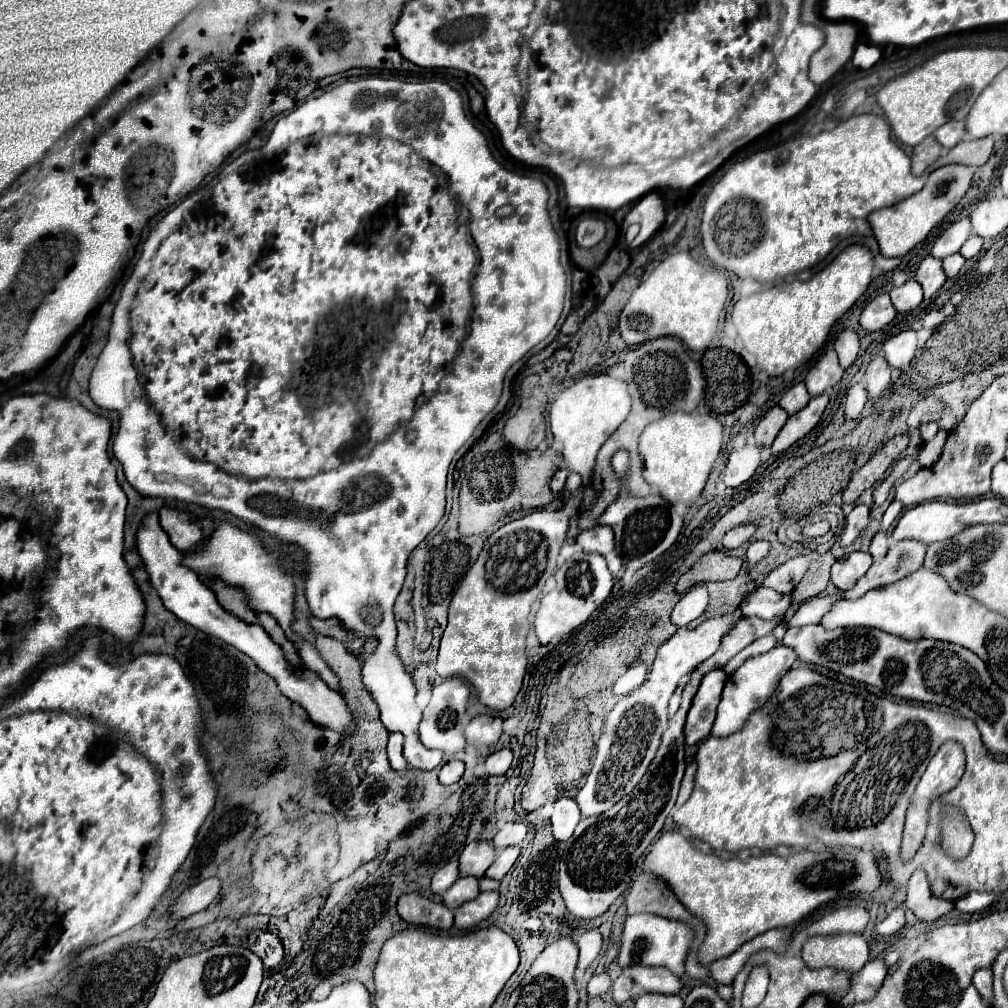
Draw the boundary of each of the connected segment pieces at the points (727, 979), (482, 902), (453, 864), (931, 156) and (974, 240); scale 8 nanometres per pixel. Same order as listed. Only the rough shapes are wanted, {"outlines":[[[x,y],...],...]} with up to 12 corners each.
{"outlines":[[[755,941],[711,965],[717,983],[731,985],[747,957],[759,947]],[[497,891],[455,909],[455,927],[471,931],[495,911]],[[449,861],[431,879],[431,891],[443,895],[459,877],[457,861]],[[923,139],[913,149],[911,171],[921,177],[939,159],[935,139]],[[971,235],[961,247],[961,255],[971,259],[981,251],[983,239]]]}

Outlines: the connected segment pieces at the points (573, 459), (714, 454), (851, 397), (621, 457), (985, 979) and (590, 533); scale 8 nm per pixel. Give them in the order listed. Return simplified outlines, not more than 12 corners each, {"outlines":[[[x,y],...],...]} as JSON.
{"outlines":[[[587,375],[549,405],[571,471],[595,457],[631,409],[627,383]],[[671,413],[639,437],[643,479],[691,505],[719,457],[723,425]],[[867,383],[847,391],[845,417],[857,419],[867,403]],[[617,451],[613,469],[625,475],[629,465],[627,451]],[[979,969],[973,985],[987,1001],[991,999],[991,969]],[[595,525],[581,531],[577,543],[585,553],[607,555],[613,531]]]}

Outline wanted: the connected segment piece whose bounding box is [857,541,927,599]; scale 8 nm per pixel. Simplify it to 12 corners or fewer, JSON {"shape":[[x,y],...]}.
{"shape":[[897,541],[857,581],[857,599],[923,565],[925,543]]}

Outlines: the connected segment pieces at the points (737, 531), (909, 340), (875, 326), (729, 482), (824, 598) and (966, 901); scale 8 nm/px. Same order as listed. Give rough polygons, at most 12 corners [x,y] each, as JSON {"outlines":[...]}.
{"outlines":[[[739,525],[723,537],[725,549],[735,549],[751,539],[755,525]],[[901,331],[883,345],[893,369],[911,363],[917,351],[915,331]],[[889,293],[861,313],[865,331],[879,331],[897,315]],[[745,445],[727,457],[723,483],[739,487],[761,463],[761,447]],[[843,593],[813,597],[797,609],[789,625],[819,623]],[[971,891],[955,901],[963,913],[981,913],[1005,893]]]}

